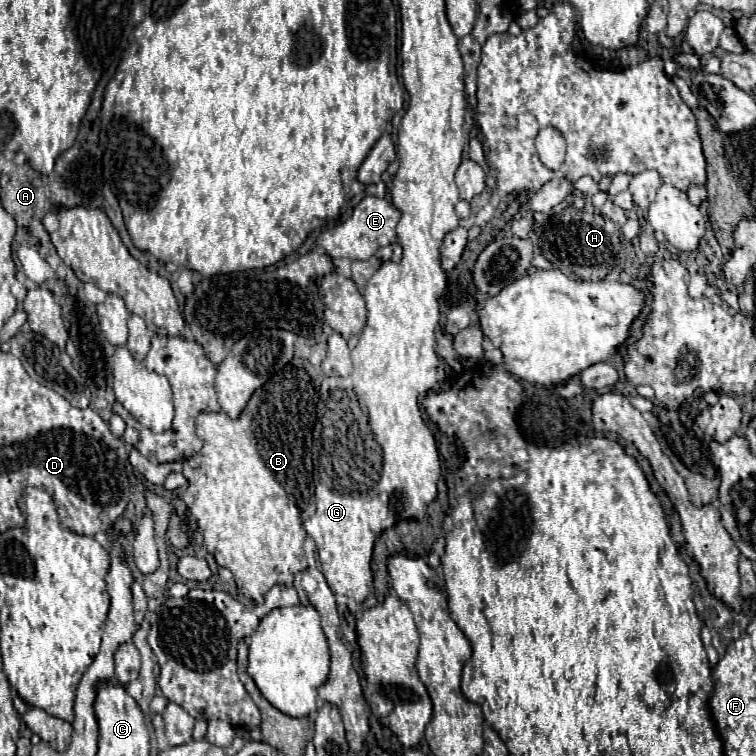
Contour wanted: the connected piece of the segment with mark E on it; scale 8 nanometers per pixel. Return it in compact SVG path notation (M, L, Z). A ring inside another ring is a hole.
M364 196L362 202L354 208L352 216L334 228L326 228L318 234L316 246L322 248L330 258L350 258L350 260L368 260L378 248L396 242L396 224L400 212L384 198Z

